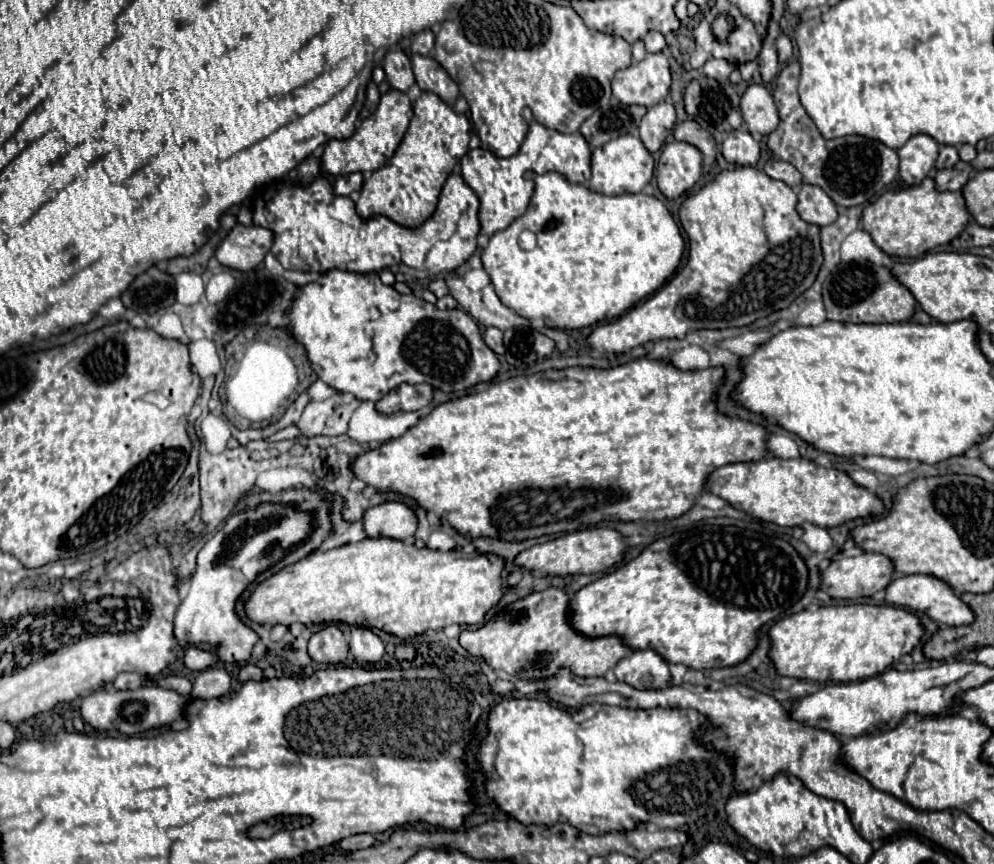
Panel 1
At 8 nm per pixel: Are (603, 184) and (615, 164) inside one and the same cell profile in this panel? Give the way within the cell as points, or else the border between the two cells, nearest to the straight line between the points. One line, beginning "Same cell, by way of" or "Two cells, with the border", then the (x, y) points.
Same cell, by way of (609, 175)

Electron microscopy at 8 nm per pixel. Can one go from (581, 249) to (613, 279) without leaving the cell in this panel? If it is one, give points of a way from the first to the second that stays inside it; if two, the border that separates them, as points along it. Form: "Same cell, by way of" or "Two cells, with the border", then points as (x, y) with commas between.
Same cell, by way of (609, 261)

